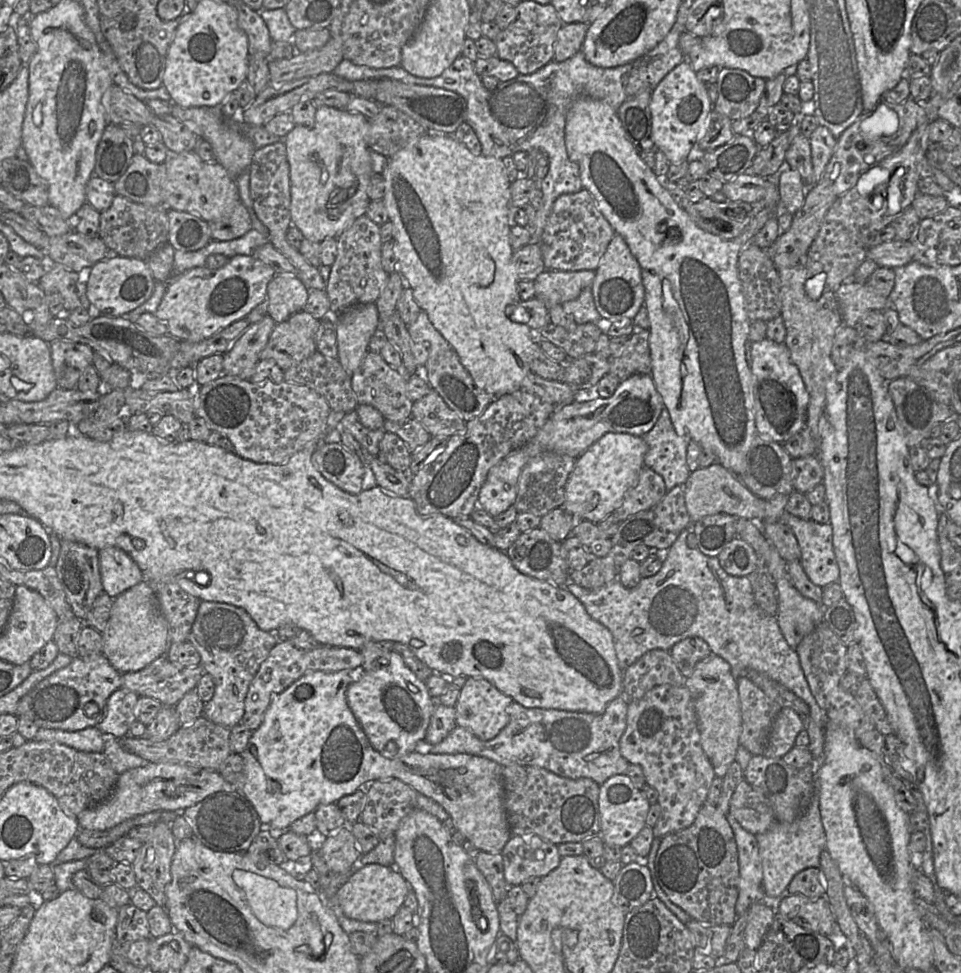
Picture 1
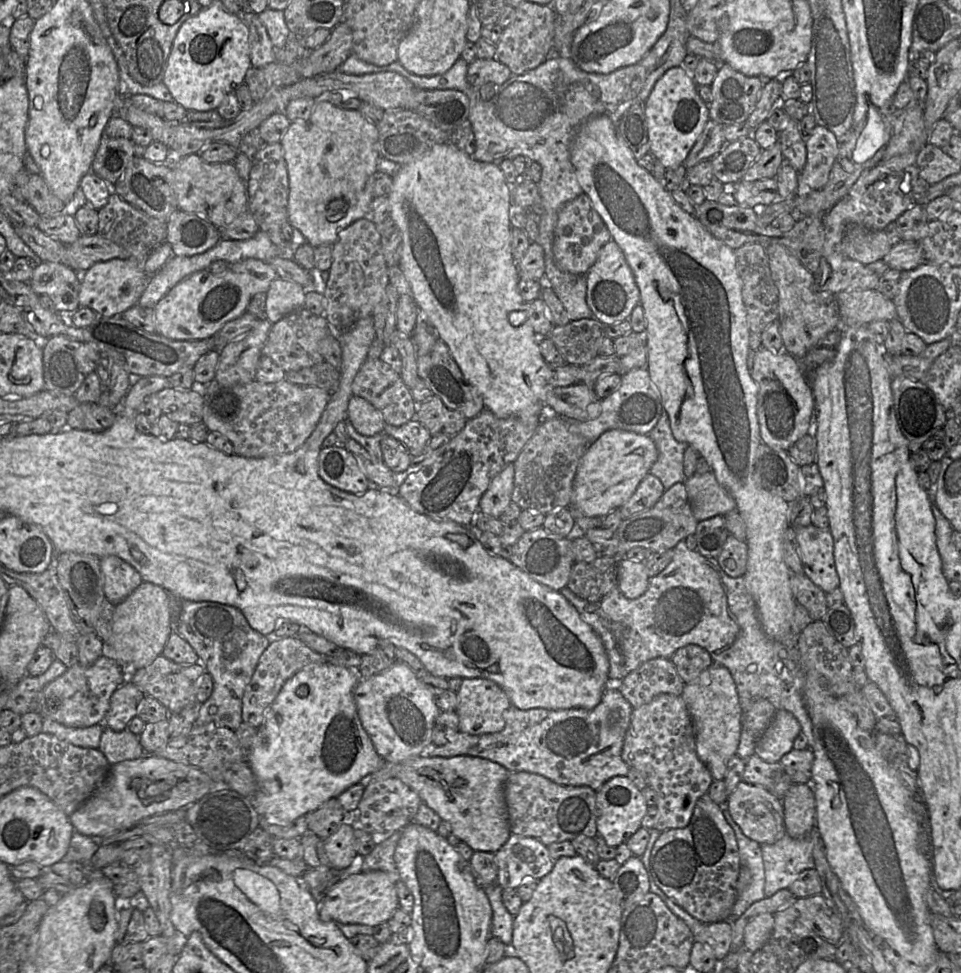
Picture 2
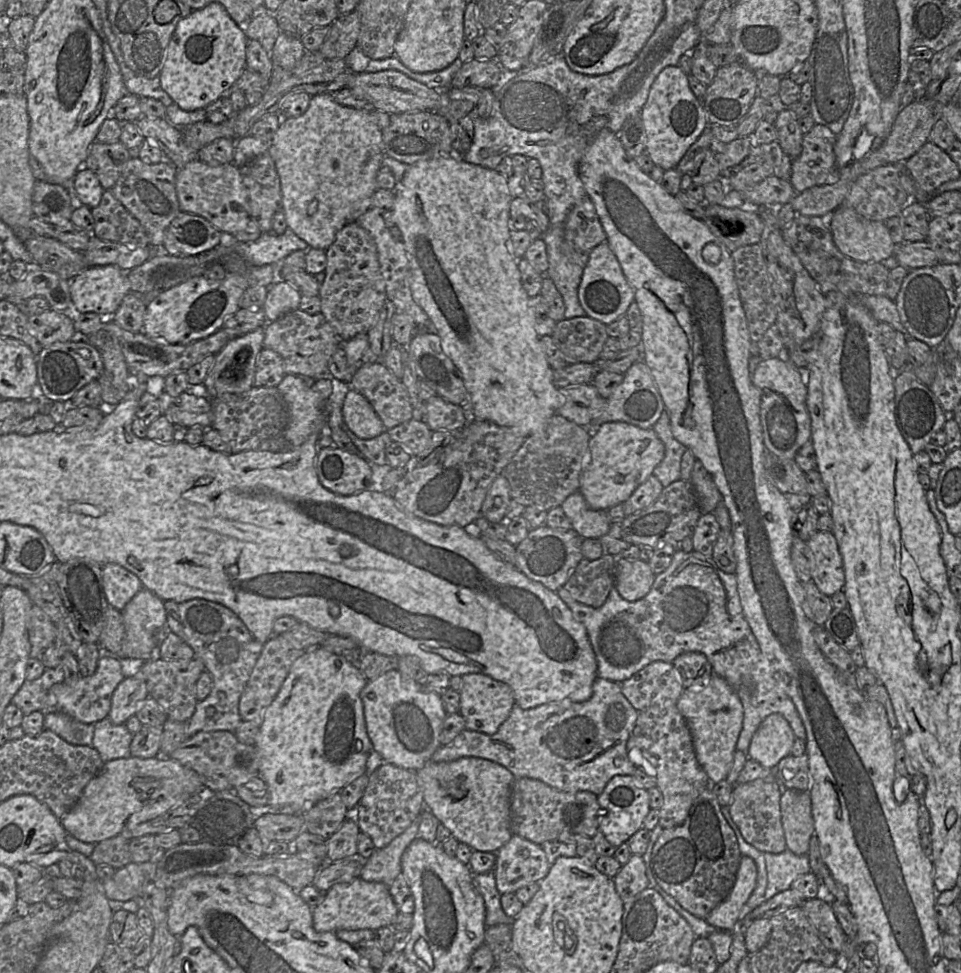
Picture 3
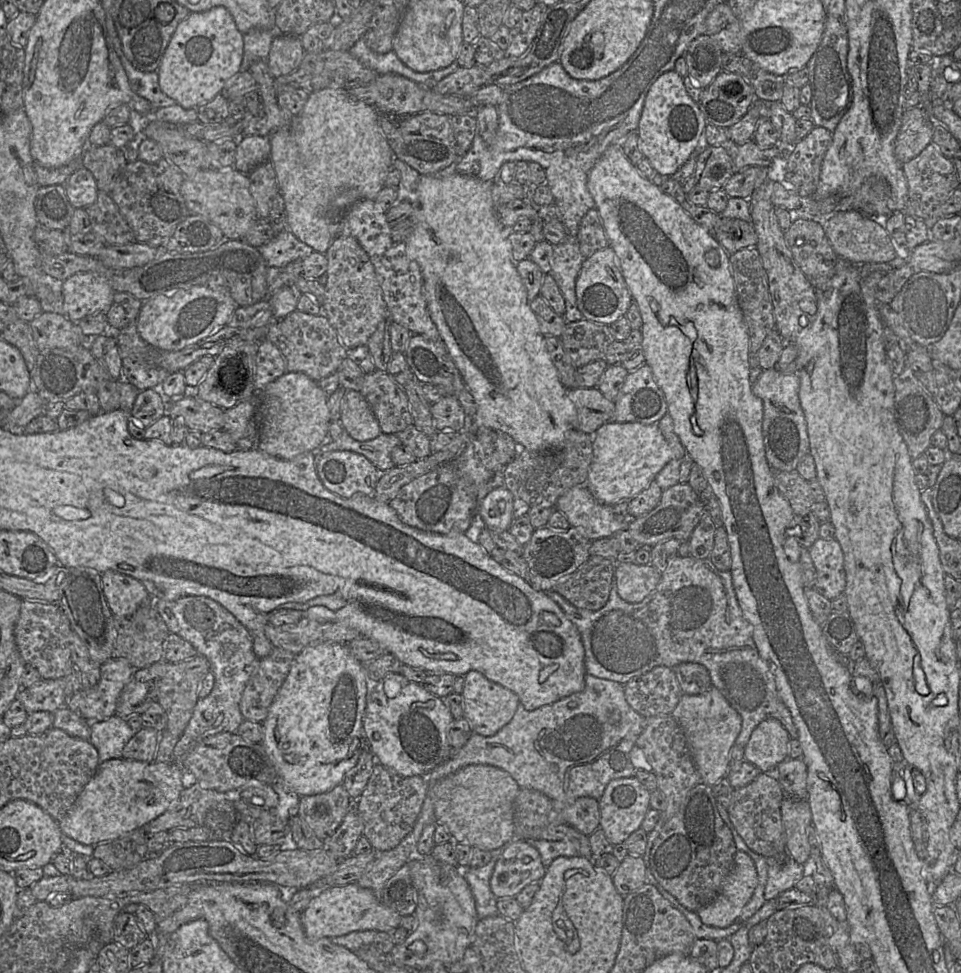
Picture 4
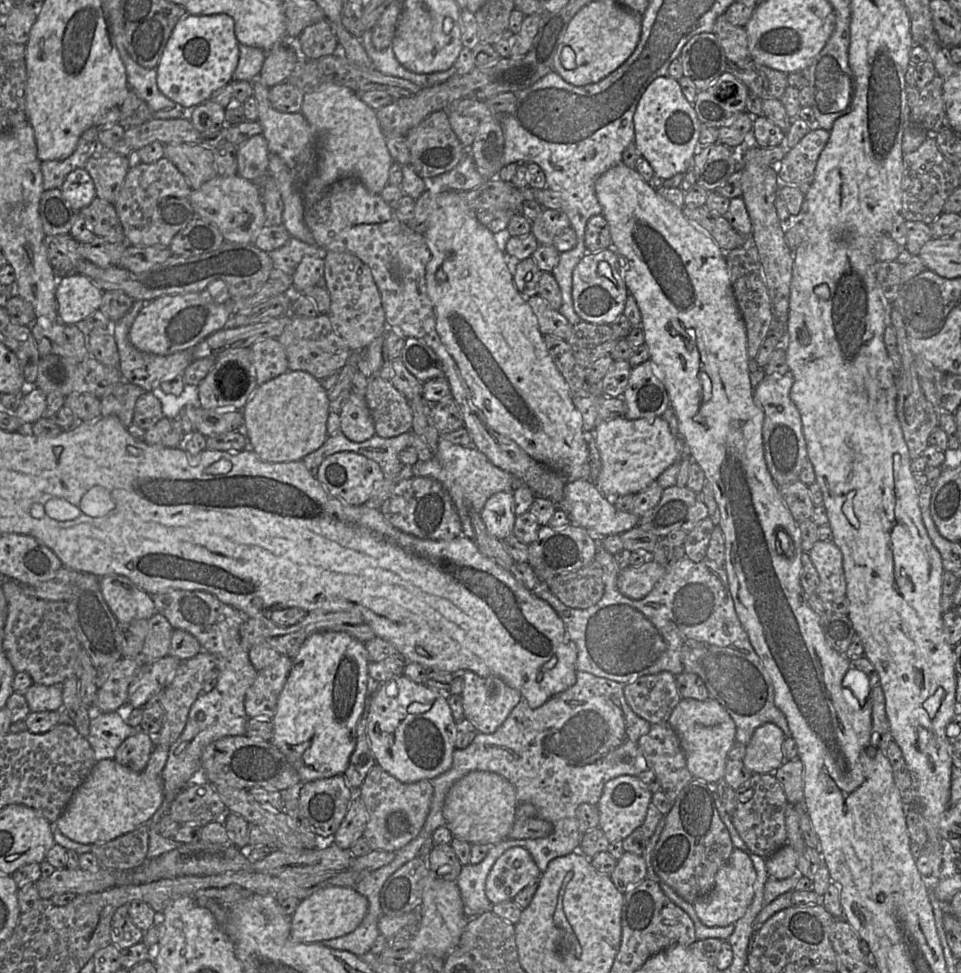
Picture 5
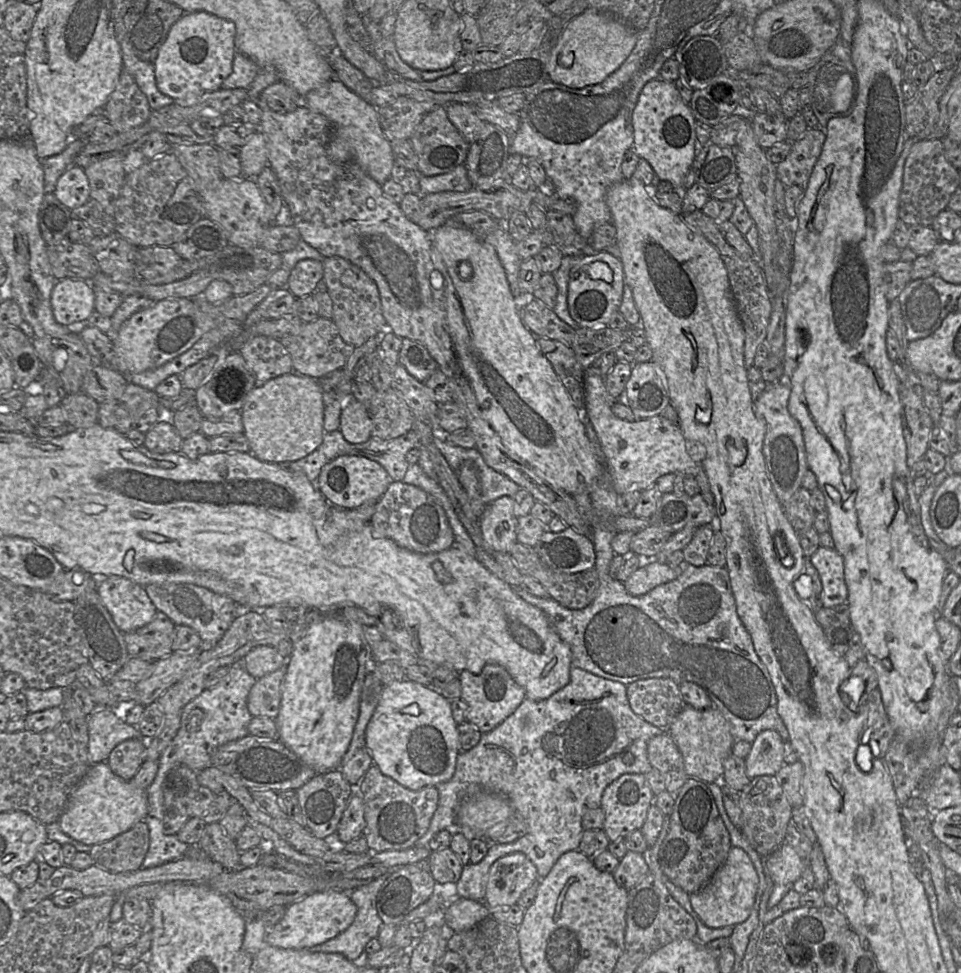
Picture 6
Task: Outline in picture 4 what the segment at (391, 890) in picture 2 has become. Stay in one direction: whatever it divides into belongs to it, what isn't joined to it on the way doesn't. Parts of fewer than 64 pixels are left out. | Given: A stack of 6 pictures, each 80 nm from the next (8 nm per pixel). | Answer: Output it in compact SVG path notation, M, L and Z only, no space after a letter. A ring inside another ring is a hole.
M349 883L344 886L330 886L320 889L315 893L307 908L301 912L301 924L305 936L312 941L322 937L332 938L342 936L354 931L374 930L392 933L399 927L401 918L402 916L400 914L379 901L372 890L362 888L358 883Z

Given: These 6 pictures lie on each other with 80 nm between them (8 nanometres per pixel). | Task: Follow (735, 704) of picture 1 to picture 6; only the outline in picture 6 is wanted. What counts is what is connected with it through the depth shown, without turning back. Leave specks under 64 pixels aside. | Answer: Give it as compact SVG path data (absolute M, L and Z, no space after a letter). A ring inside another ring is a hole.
M684 705L670 726L665 729L671 735L684 761L685 773L706 784L720 782L724 772L724 760L735 742L730 724L715 707L695 709Z

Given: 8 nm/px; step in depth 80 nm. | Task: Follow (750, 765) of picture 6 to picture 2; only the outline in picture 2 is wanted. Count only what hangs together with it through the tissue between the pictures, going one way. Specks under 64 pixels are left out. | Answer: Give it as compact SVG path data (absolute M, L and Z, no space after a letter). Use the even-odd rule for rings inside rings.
M777 710L773 720L755 743L754 754L768 763L779 762L793 749L795 738L801 733L795 716L787 710Z

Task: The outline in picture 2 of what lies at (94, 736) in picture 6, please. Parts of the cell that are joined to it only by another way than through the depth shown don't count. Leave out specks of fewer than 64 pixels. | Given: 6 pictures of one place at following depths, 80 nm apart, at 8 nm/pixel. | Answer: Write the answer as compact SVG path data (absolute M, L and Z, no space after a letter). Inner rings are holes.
M104 727L98 749L106 756L111 765L124 760L137 759L144 755L138 735L132 733L128 728L114 731L109 727Z

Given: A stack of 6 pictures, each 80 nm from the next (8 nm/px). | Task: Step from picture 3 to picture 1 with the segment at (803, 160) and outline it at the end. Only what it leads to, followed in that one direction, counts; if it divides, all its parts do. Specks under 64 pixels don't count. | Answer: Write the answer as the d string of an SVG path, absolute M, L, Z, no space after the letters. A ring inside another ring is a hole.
M819 125L809 137L809 142L813 166L812 185L814 185L822 177L834 153L837 139L826 127Z

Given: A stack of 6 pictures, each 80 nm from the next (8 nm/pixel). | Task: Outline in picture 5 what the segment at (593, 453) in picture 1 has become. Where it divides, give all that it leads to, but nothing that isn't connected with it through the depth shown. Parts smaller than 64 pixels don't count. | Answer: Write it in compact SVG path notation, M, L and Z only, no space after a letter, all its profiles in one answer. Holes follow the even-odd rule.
M617 417L601 422L594 430L594 439L601 458L601 471L595 482L608 499L637 494L657 480L673 463L686 455L686 445L671 433L662 417L627 419Z

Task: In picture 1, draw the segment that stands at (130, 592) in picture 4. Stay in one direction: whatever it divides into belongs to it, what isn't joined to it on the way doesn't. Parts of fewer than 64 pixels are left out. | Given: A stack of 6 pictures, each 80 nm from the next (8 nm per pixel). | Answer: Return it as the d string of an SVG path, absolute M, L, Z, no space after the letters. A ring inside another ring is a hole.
M118 547L99 550L99 569L103 590L113 599L144 581L137 563Z

